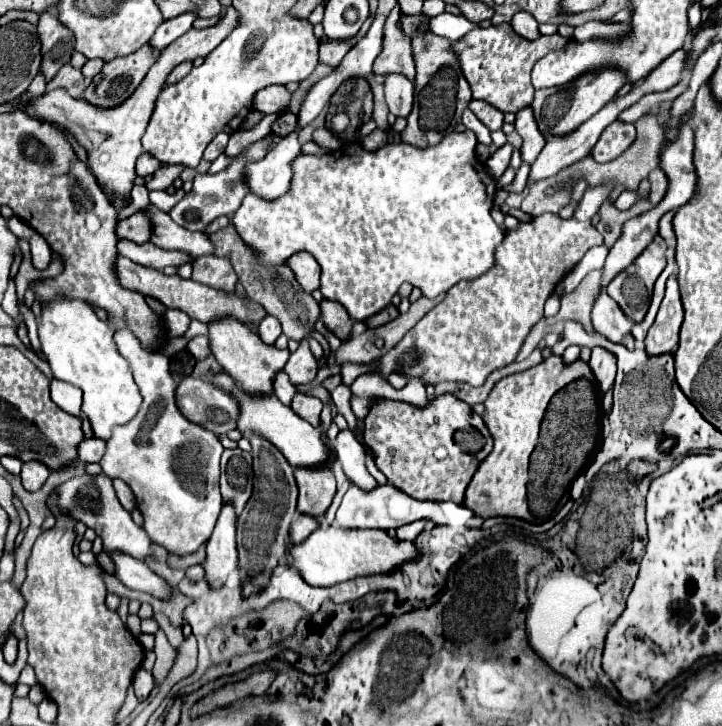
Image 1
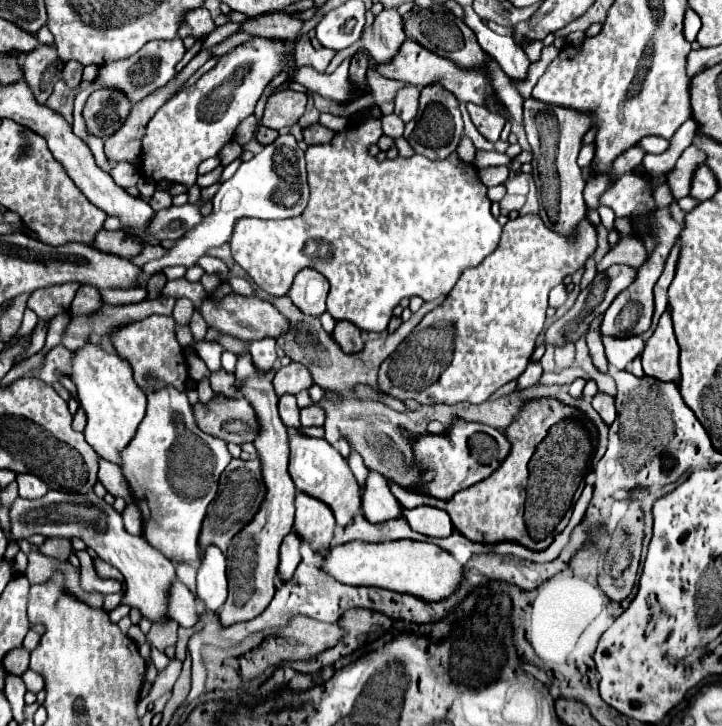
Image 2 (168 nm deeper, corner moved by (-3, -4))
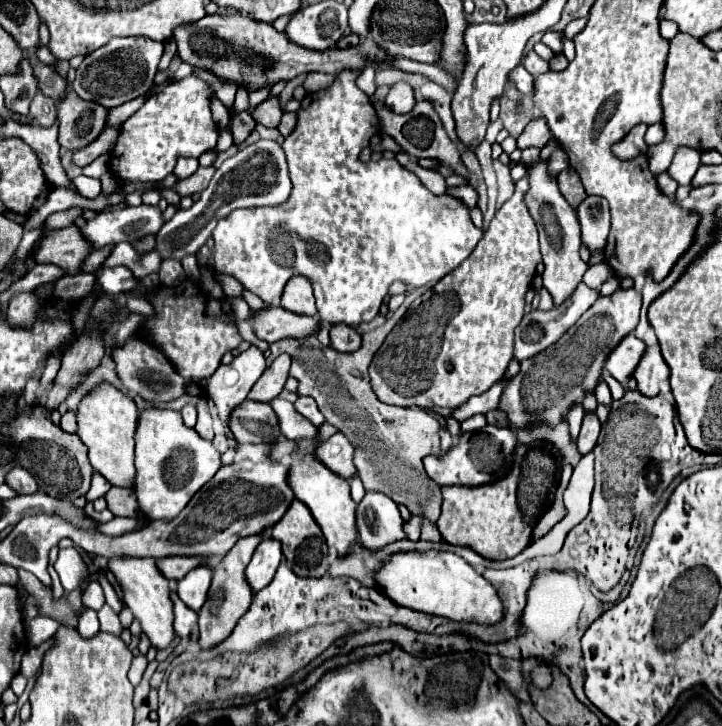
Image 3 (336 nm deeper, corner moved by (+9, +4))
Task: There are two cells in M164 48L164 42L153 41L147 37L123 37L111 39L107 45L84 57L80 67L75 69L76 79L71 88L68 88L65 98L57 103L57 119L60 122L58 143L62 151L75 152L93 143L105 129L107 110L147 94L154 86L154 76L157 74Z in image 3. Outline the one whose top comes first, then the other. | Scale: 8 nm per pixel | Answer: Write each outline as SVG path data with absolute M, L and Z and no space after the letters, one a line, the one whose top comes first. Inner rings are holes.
M142 36L111 39L107 45L84 57L80 67L75 69L76 79L70 89L81 99L93 101L107 110L145 96L154 86L164 48L164 42Z
M72 90L57 103L60 122L58 143L62 151L78 151L93 143L105 129L107 109L78 97Z

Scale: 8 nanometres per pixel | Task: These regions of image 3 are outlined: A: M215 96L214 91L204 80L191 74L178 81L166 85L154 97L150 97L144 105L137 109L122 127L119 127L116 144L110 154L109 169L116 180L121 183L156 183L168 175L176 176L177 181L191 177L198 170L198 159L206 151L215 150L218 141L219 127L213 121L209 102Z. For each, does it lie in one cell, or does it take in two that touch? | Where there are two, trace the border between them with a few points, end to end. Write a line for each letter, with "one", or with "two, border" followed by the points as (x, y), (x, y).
A: two, border (197, 159), (180, 157), (175, 162), (172, 173)

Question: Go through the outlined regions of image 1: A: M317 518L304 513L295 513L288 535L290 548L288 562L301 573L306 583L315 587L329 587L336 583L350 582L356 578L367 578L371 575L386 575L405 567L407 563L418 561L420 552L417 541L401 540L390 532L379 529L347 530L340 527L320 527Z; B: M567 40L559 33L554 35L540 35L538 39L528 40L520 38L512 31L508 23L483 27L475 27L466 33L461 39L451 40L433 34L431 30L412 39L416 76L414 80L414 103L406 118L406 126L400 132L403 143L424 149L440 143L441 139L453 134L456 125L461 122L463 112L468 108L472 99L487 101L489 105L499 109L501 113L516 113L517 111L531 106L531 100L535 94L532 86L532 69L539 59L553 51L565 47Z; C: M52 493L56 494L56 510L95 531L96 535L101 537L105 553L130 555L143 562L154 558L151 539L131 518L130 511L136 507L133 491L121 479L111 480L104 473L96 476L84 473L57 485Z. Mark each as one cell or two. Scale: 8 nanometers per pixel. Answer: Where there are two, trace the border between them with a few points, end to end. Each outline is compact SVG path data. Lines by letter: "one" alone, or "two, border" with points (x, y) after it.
A: two, border (319, 527), (302, 541), (290, 545)
B: two, border (452, 42), (449, 48), (457, 58), (459, 70), (469, 85), (472, 98)
C: two, border (112, 480), (111, 484), (116, 498), (129, 511)

